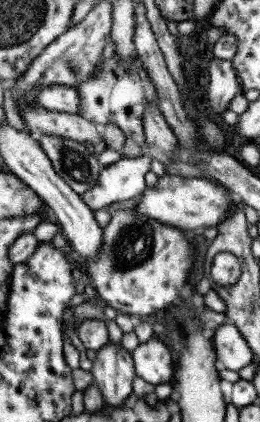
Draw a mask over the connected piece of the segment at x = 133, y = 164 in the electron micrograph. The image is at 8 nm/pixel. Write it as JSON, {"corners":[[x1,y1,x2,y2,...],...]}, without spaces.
{"corners":[[148,155,114,160,99,172,96,182,80,194,90,210,138,196,144,189,144,174,150,170]]}

